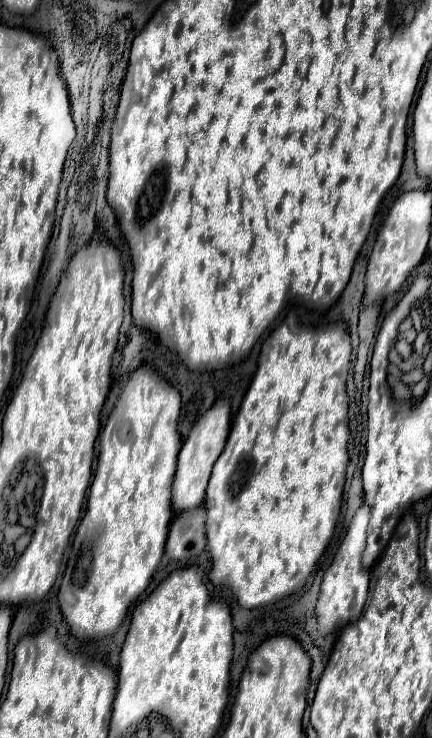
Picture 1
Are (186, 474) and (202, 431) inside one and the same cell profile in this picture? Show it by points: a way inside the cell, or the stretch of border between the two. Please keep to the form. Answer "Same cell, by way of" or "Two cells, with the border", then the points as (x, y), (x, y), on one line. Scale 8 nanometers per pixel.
Same cell, by way of (193, 469)

